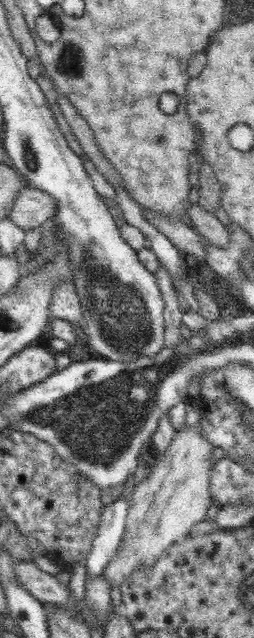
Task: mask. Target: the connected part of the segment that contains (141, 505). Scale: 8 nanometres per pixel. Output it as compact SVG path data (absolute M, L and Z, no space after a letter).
M199 423L193 427L183 425L179 431L176 431L173 437L173 443L169 445L169 450L163 453L163 457L156 461L152 467L151 473L135 487L133 499L131 499L130 509L126 517L124 534L111 559L111 563L103 571L103 577L110 583L111 587L119 587L131 576L138 568L142 566L153 566L161 556L175 541L181 541L191 531L191 527L207 516L207 509L212 504L212 496L209 492L209 475L214 467L212 461L212 452L214 447L200 431Z

